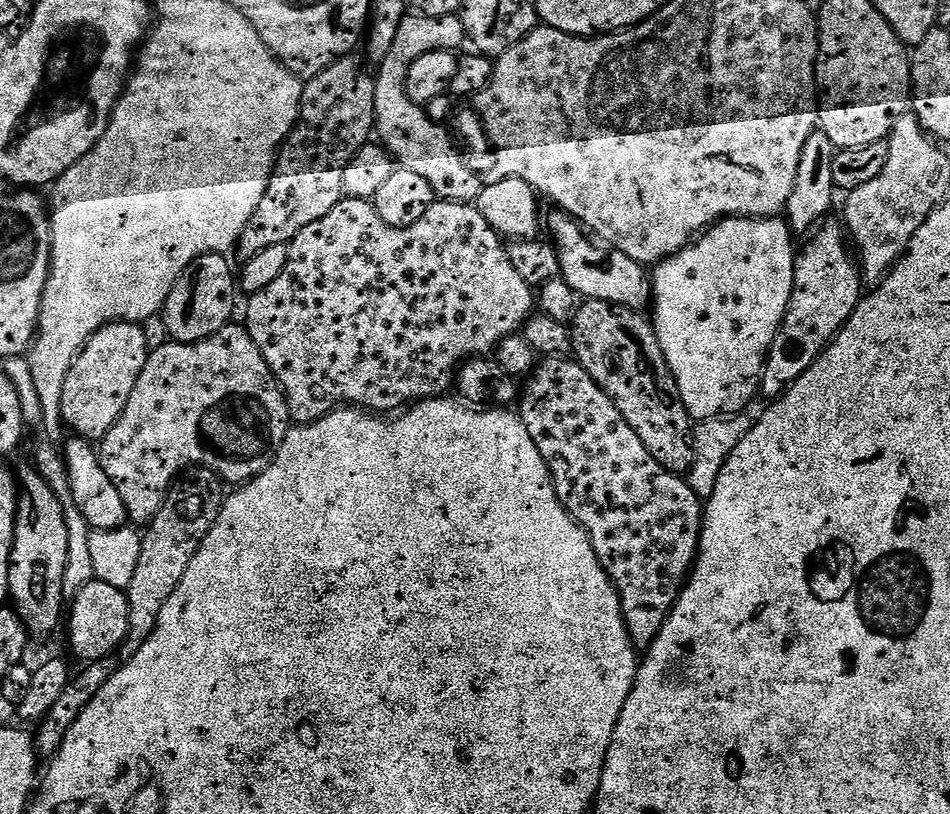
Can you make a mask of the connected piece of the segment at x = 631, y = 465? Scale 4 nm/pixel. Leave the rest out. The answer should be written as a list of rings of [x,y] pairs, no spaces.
[[[548,358],[543,362],[537,363],[535,371],[527,377],[526,383],[528,383],[528,385],[526,385],[525,388],[523,385],[522,395],[518,400],[518,415],[520,417],[520,421],[524,423],[526,430],[530,430],[530,438],[534,438],[534,446],[538,446],[538,454],[542,454],[542,458],[548,464],[548,470],[552,473],[553,482],[556,483],[556,493],[562,502],[562,506],[586,530],[586,534],[594,546],[594,552],[598,554],[598,562],[606,570],[606,574],[612,579],[612,583],[615,584],[616,592],[620,595],[620,605],[624,610],[624,621],[628,626],[628,633],[630,634],[633,644],[636,645],[637,649],[646,650],[658,638],[658,634],[662,630],[662,626],[666,622],[666,618],[671,614],[673,606],[676,605],[678,598],[682,594],[684,585],[688,582],[688,577],[692,575],[692,567],[696,564],[696,557],[700,555],[700,532],[704,528],[705,505],[702,503],[700,496],[691,489],[687,479],[685,479],[683,475],[666,470],[654,457],[652,457],[650,450],[646,450],[646,446],[642,446],[642,438],[638,438],[638,434],[630,426],[630,422],[626,422],[626,418],[622,418],[622,410],[618,410],[618,406],[616,406],[611,398],[606,394],[606,390],[602,390],[602,386],[598,386],[598,382],[590,376],[588,371],[586,371],[585,368],[575,360],[575,358]]]

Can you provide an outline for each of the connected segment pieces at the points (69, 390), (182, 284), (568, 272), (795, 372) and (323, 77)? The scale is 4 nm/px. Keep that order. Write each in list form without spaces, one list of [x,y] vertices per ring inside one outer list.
[[[118,320],[114,324],[102,325],[86,342],[70,374],[66,374],[66,382],[59,389],[62,394],[60,411],[63,423],[68,423],[77,437],[84,437],[89,442],[103,440],[104,435],[116,425],[118,418],[126,410],[126,402],[130,402],[130,394],[134,394],[138,374],[142,374],[142,366],[146,366],[149,351],[146,334],[139,323]]]
[[[211,252],[198,257],[178,278],[174,290],[170,290],[162,313],[169,337],[177,344],[193,344],[210,338],[227,326],[236,312],[238,276],[232,272],[227,255]]]
[[[552,210],[549,216],[547,213],[546,228],[552,231],[551,239],[560,252],[560,275],[570,282],[570,286],[574,286],[581,298],[614,302],[637,310],[647,309],[651,305],[652,281],[645,265],[619,250],[608,253],[606,249],[599,248],[580,221],[561,210]]]
[[[824,222],[811,233],[809,242],[797,255],[794,270],[794,290],[790,298],[784,324],[772,343],[764,375],[760,377],[759,391],[768,398],[779,398],[788,391],[818,357],[828,349],[834,337],[846,326],[850,314],[860,305],[862,291],[862,264],[846,235],[843,223]]]
[[[349,54],[335,60],[326,70],[311,77],[304,84],[304,93],[300,103],[300,119],[292,128],[292,133],[284,139],[284,144],[276,153],[276,164],[272,168],[272,177],[268,183],[266,194],[262,194],[262,202],[258,202],[258,210],[254,210],[254,218],[246,224],[240,235],[238,245],[241,261],[262,254],[262,250],[270,250],[270,246],[279,244],[291,245],[294,237],[306,230],[310,222],[318,222],[318,218],[326,218],[338,202],[346,199],[344,194],[344,177],[346,166],[350,166],[350,158],[362,150],[373,139],[376,132],[376,77],[364,69],[362,61],[356,54]]]

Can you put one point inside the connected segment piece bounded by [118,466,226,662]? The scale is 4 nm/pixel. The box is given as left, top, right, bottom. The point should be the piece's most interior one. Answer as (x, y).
(193, 506)

